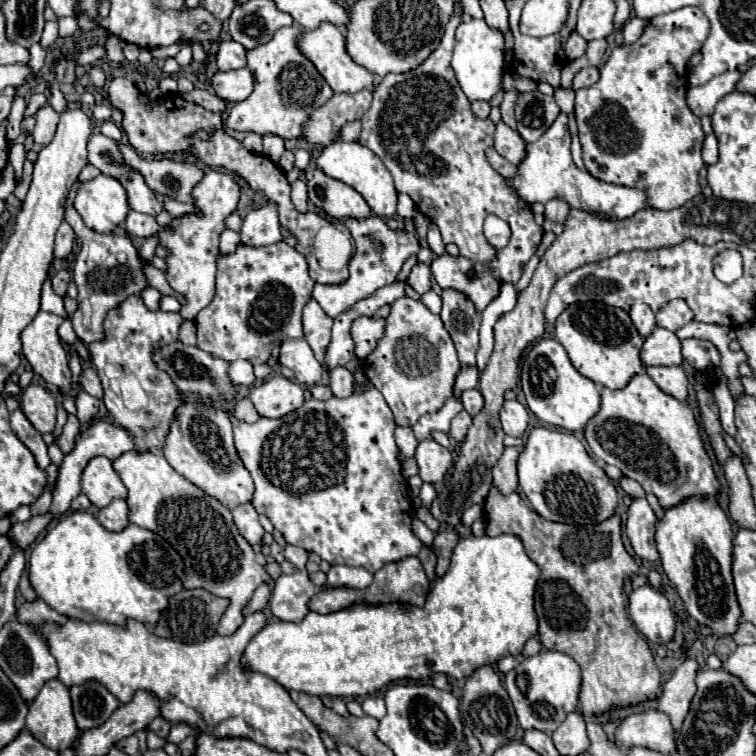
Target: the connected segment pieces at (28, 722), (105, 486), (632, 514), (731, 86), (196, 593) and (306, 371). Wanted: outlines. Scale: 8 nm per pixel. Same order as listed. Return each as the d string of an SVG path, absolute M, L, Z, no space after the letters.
M49 680L37 694L37 698L31 702L29 712L25 716L25 728L47 748L63 752L65 748L71 748L77 742L79 728L75 724L73 712L71 712L71 696L69 688L63 686L59 680Z
M105 456L93 458L81 476L81 492L97 508L105 508L115 498L125 498L127 488L121 482L119 474L113 470L113 464Z
M635 498L627 510L625 532L635 554L643 560L655 562L659 560L659 552L655 548L655 526L657 518L645 498Z
M733 70L733 72L725 72L721 76L715 76L713 80L709 80L703 86L697 88L689 88L687 90L687 106L691 108L691 112L695 112L695 116L703 118L703 116L711 116L715 104L729 92L735 90L737 82L741 80L743 72L741 70Z
M183 590L175 596L171 596L167 608L161 612L159 622L153 628L153 634L161 636L161 638L169 638L169 640L179 640L179 642L203 642L207 638L211 638L217 632L217 622L221 618L221 614L227 608L227 600L225 598L217 598L211 596L209 592L203 590Z
M287 338L287 340L283 340L281 352L279 352L279 362L285 368L291 368L295 372L297 382L301 382L305 386L313 386L313 384L321 382L323 368L317 362L317 358L313 356L305 338Z

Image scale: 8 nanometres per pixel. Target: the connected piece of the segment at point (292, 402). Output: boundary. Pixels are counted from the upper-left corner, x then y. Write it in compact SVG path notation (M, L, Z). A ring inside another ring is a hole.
M273 376L261 386L251 388L249 400L253 402L259 416L283 418L303 404L303 388L285 376Z

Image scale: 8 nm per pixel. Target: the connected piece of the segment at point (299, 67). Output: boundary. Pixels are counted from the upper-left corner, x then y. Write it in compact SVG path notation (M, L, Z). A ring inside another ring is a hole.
M293 24L289 28L281 28L271 38L271 42L247 52L247 68L255 76L255 90L245 102L233 106L233 112L223 120L225 128L241 132L257 132L261 136L277 134L285 140L301 136L303 122L309 118L309 114L317 106L321 106L327 98L333 96L331 86L325 82L321 74L317 84L317 68L297 48L301 34L303 30Z

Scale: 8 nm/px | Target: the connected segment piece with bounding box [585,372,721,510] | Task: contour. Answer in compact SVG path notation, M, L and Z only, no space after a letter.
M645 372L633 376L621 390L603 388L601 410L587 422L585 438L597 458L637 480L645 492L657 496L665 510L675 508L687 496L715 498L721 492L693 410L667 396Z

